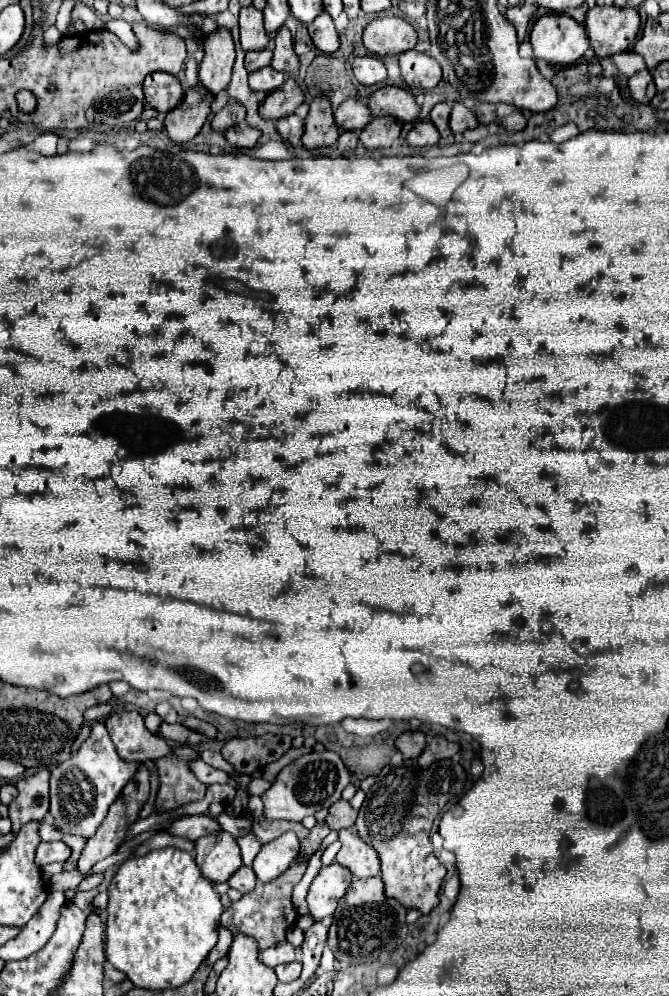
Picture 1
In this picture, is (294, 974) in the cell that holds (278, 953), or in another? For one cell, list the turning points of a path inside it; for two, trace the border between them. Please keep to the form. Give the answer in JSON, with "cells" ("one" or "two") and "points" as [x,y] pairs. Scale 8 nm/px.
{"cells":"two","points":[[274,969],[276,968],[276,966],[279,966],[280,964],[287,964],[298,959]]}

